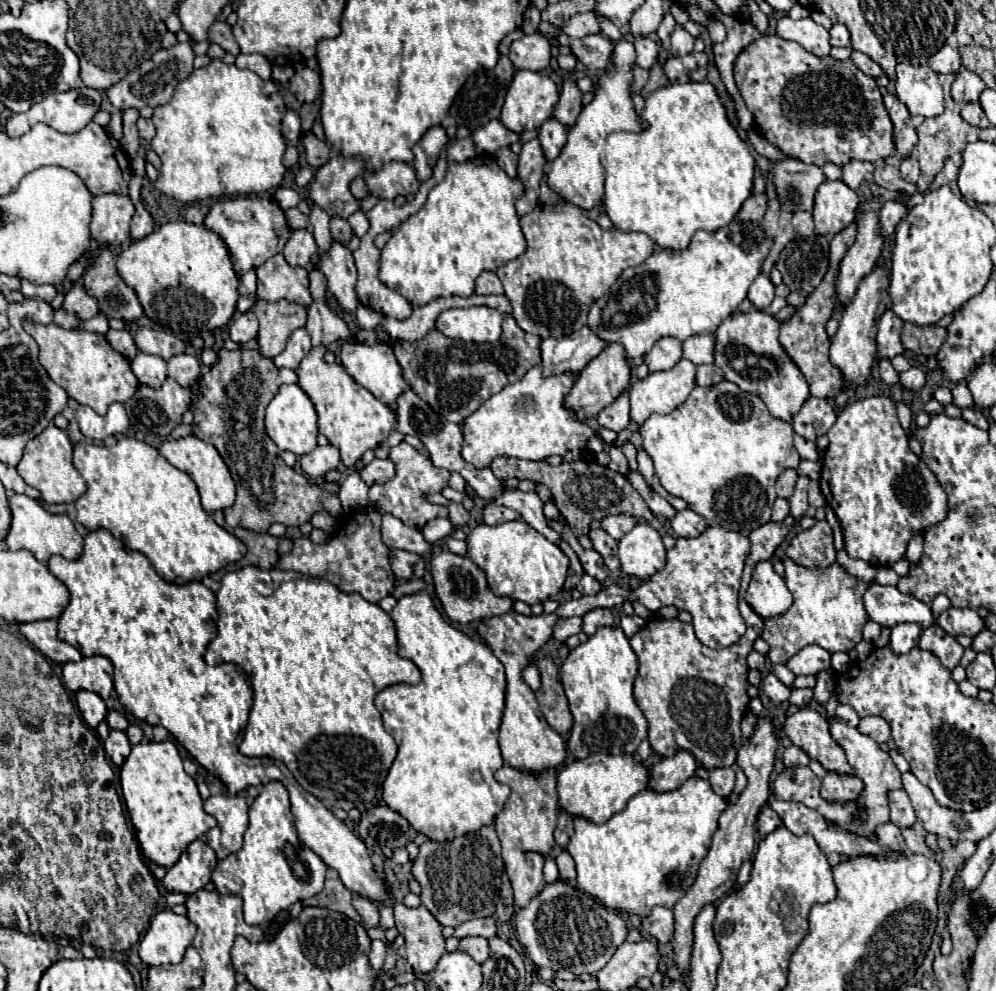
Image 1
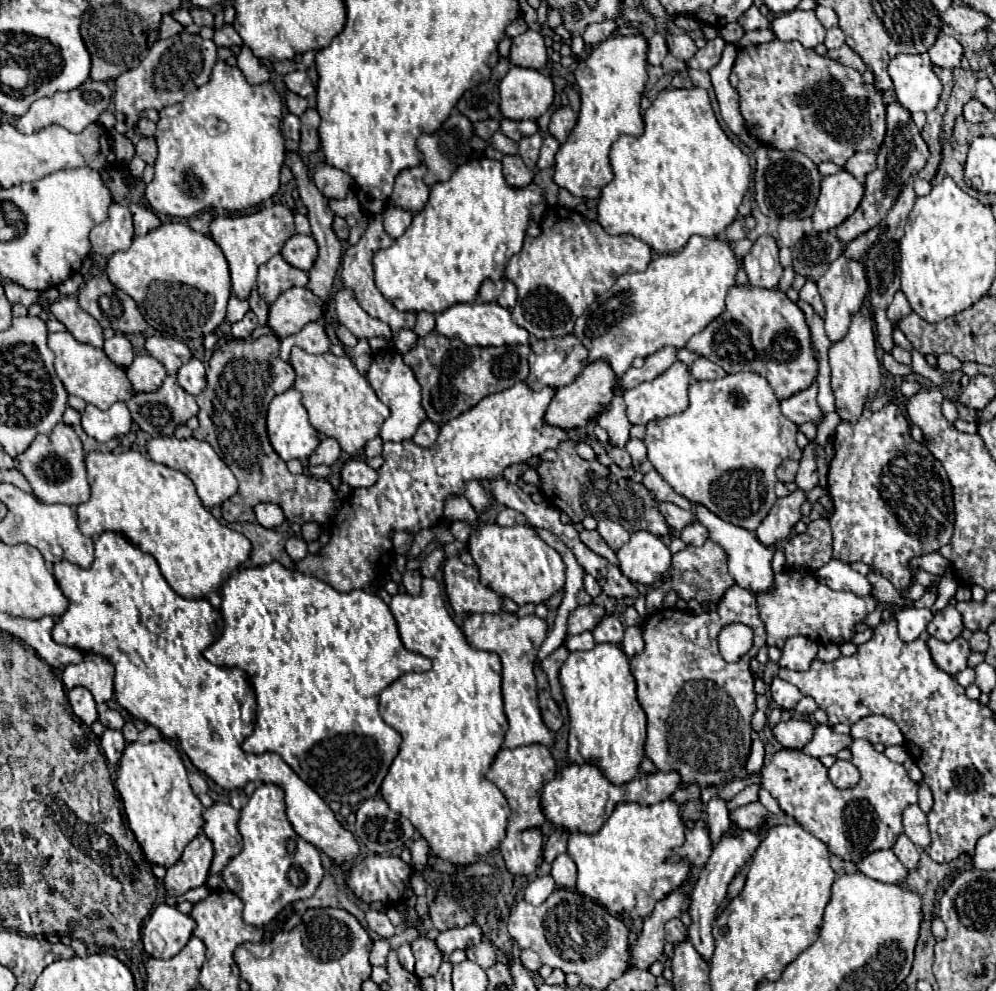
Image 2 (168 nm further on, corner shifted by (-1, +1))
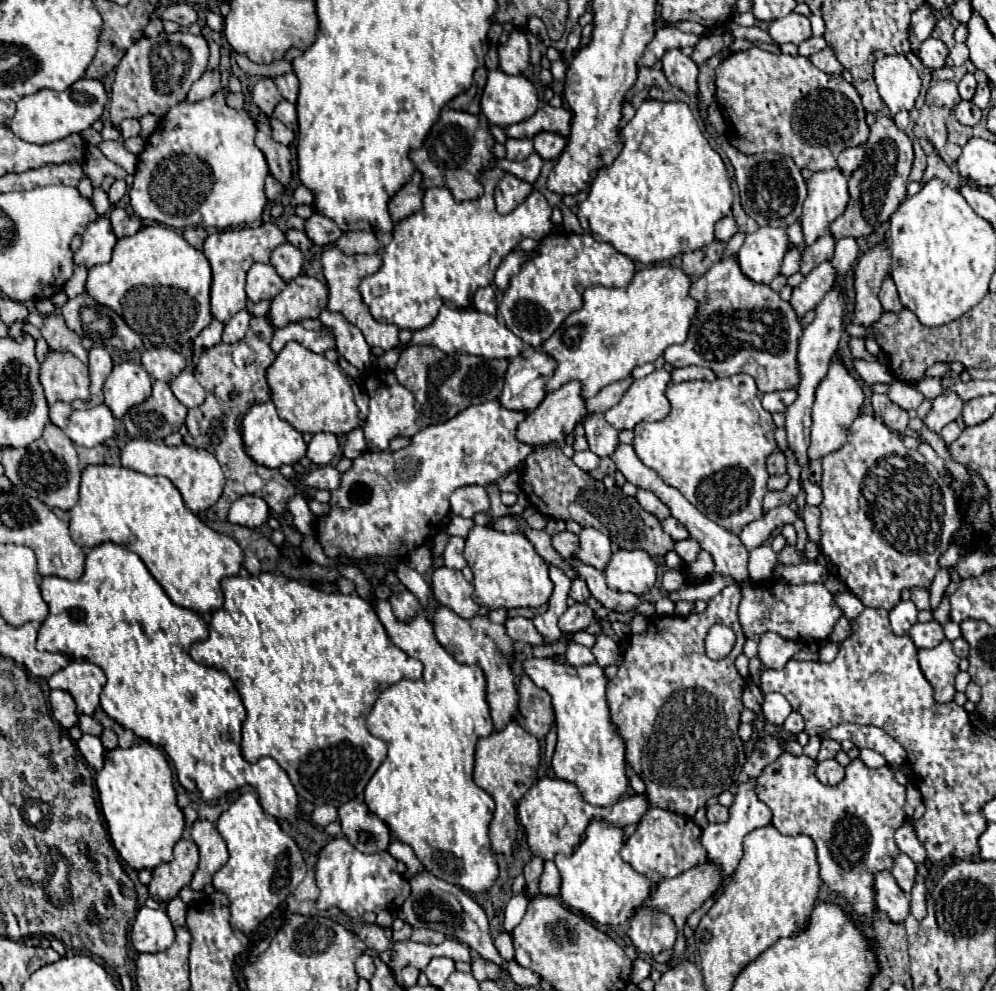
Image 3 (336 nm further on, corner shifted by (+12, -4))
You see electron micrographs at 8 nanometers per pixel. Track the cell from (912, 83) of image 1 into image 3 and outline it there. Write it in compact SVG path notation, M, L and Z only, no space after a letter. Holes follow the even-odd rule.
M903 54L879 58L875 62L875 82L877 82L877 88L879 88L879 96L885 102L885 106L891 110L891 114L897 114L901 110L911 112L915 108L915 100L917 100L919 90L921 90L921 78Z

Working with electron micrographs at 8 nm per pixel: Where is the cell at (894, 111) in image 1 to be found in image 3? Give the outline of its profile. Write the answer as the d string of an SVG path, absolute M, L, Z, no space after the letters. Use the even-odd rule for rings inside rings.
M877 116L877 120L871 126L869 140L865 144L865 160L849 178L851 200L847 204L847 210L829 226L833 238L835 240L845 236L863 238L875 232L877 226L885 224L907 196L905 190L907 190L911 164L913 164L911 138L895 126L891 116Z

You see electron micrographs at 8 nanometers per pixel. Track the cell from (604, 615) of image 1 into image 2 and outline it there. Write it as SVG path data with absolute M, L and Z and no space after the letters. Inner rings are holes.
M608 615L606 619L602 619L602 623L592 631L596 643L612 643L612 645L622 645L622 637L624 637L624 625Z

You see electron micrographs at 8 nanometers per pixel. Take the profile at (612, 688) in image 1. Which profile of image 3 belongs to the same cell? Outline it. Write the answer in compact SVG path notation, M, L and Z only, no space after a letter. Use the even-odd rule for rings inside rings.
M531 658L525 662L525 672L539 688L547 690L553 700L557 742L551 766L555 776L577 784L587 802L595 806L613 806L627 792L629 778L625 742L611 720L603 668L597 664L573 668L557 660Z

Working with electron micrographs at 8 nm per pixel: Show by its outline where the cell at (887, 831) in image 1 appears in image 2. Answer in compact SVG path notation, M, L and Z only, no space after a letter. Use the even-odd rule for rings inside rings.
M900 835L896 845L894 845L894 855L908 867L908 869L918 869L920 863L920 849L906 837Z

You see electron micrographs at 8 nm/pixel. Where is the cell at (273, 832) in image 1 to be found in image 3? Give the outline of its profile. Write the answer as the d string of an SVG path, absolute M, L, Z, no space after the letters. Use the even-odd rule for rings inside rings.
M245 792L217 820L217 830L227 842L229 862L213 876L215 890L227 894L231 902L231 926L249 934L263 922L305 878L305 860L295 840L285 834L279 822L265 814L257 796Z

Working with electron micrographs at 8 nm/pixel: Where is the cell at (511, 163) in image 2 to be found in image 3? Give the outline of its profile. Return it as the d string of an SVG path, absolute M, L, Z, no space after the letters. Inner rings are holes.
M505 172L501 182L497 184L497 190L495 190L497 212L499 214L509 214L519 202L523 202L529 196L531 190L533 190L533 186L529 182L523 182L517 176Z

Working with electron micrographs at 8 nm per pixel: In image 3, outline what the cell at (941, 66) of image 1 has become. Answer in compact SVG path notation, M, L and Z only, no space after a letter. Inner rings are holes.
M927 38L927 40L919 46L919 60L921 60L927 68L931 68L931 70L943 68L947 54L949 54L947 46L945 46L941 40L937 40L937 38Z

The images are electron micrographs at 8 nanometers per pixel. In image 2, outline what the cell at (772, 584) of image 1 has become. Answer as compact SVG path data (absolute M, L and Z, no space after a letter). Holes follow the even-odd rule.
M694 503L694 513L696 513L698 523L702 523L710 531L710 539L714 543L718 543L724 549L724 553L728 555L728 571L738 585L742 585L744 589L750 589L754 593L764 593L766 589L770 589L770 585L774 585L774 573L772 573L772 565L770 565L772 551L758 541L756 533L742 529L742 527L736 527L720 517L716 517L700 503Z

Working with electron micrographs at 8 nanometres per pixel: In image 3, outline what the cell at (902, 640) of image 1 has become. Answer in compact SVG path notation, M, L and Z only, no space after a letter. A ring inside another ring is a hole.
M911 600L907 602L899 602L891 612L889 612L889 620L891 620L891 630L897 636L905 636L911 626L917 622L917 608Z

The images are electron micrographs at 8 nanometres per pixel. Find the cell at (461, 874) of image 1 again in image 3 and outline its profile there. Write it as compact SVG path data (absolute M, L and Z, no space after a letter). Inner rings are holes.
M415 928L411 940L413 942L425 942L425 944L441 944L445 940L445 934L433 932L433 930L427 930L427 928Z

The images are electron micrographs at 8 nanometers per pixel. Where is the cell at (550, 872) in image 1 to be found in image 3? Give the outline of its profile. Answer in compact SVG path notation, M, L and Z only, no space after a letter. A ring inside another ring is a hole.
M525 892L521 894L515 894L509 902L507 902L507 908L505 908L505 930L511 932L517 922L521 922L521 918L525 916L525 908L529 904L529 896Z

